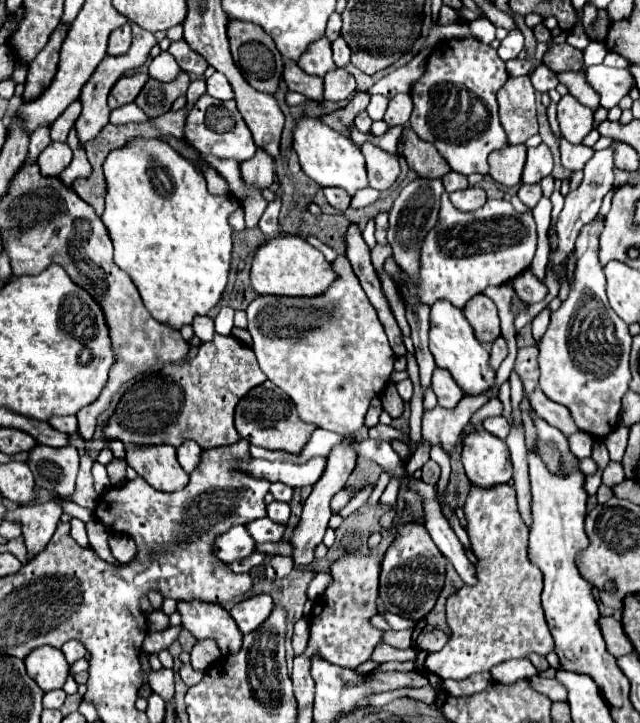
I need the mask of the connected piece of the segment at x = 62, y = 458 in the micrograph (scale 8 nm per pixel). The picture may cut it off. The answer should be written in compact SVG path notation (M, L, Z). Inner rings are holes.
M37 445L27 463L35 475L35 485L47 491L55 491L59 497L71 497L75 493L75 479L79 473L79 453L67 445L61 449Z

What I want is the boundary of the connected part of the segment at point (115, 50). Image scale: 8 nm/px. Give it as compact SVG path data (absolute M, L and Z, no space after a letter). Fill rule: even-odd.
M123 25L119 29L115 29L115 33L111 33L109 37L109 47L107 47L107 55L125 55L131 47L131 25Z

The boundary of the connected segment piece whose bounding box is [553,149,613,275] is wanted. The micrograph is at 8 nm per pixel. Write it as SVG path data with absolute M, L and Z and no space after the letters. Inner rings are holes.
M611 149L595 151L595 155L593 155L593 157L589 159L589 163L585 165L583 173L585 173L585 177L583 177L579 189L569 191L569 193L565 195L565 207L563 207L563 211L561 211L561 215L559 215L559 221L557 221L559 249L557 249L555 257L553 257L557 275L561 275L561 263L563 263L563 259L573 251L575 239L577 239L577 235L579 235L579 229L597 217L605 193L613 187L613 151L611 151Z

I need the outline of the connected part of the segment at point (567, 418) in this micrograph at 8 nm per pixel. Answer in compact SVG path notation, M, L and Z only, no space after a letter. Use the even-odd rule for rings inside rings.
M535 389L533 393L527 395L531 407L539 413L539 417L543 417L549 425L557 427L559 431L563 431L565 435L573 435L573 433L579 433L581 429L575 425L571 413L567 407L551 401L549 397L545 397L545 393L541 389Z

